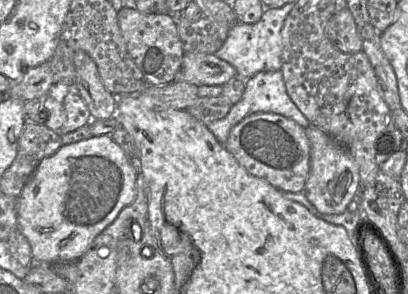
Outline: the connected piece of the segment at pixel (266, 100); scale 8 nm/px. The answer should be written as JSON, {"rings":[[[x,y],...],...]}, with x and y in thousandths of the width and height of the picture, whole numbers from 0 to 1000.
{"rings":[[[679,238],[632,245],[618,262],[603,269],[600,306],[591,337],[569,357],[551,398],[515,415],[507,422],[507,432],[522,452],[534,483],[549,493],[571,429],[613,388],[650,381],[689,388],[699,398],[713,401],[745,435],[762,425],[755,405],[740,388],[708,330],[701,310],[694,248],[689,238]]]}

